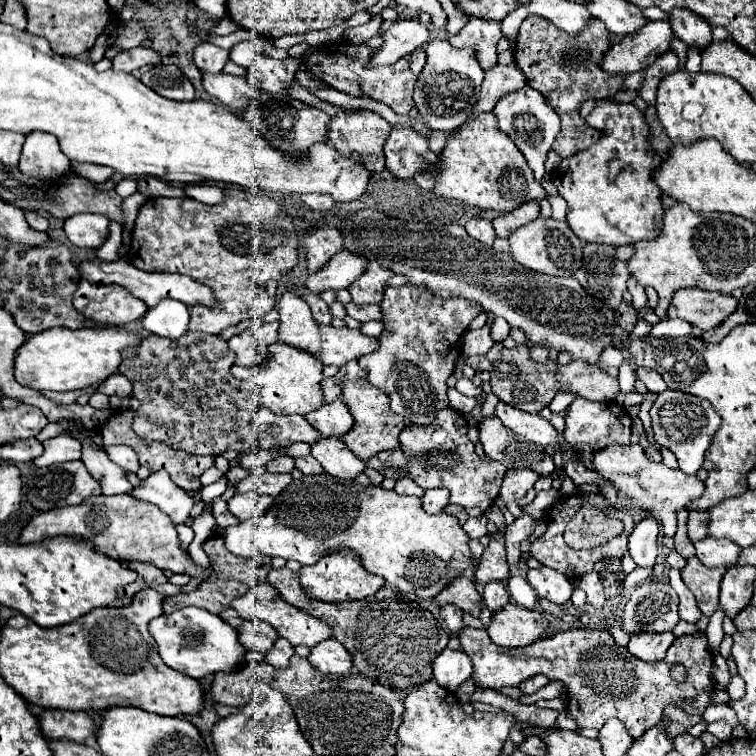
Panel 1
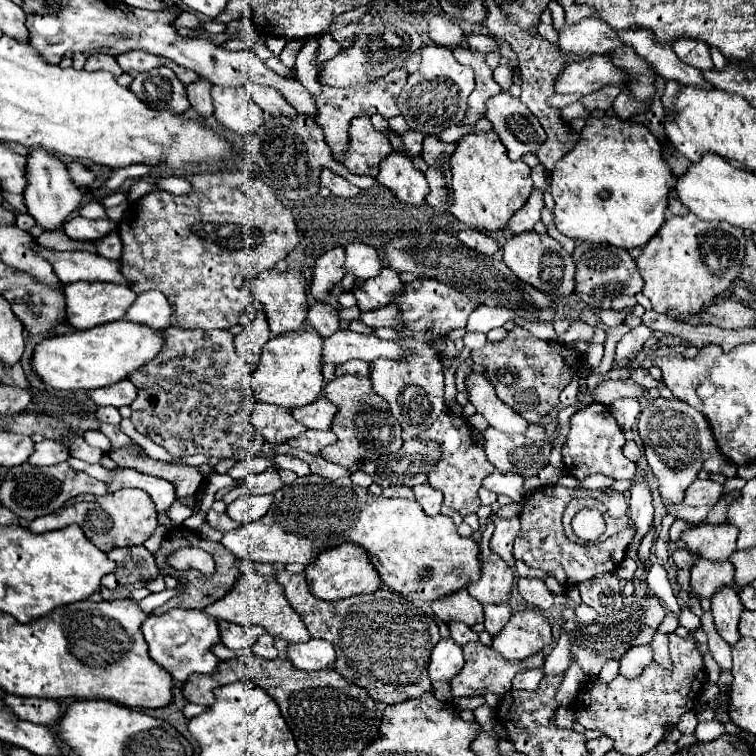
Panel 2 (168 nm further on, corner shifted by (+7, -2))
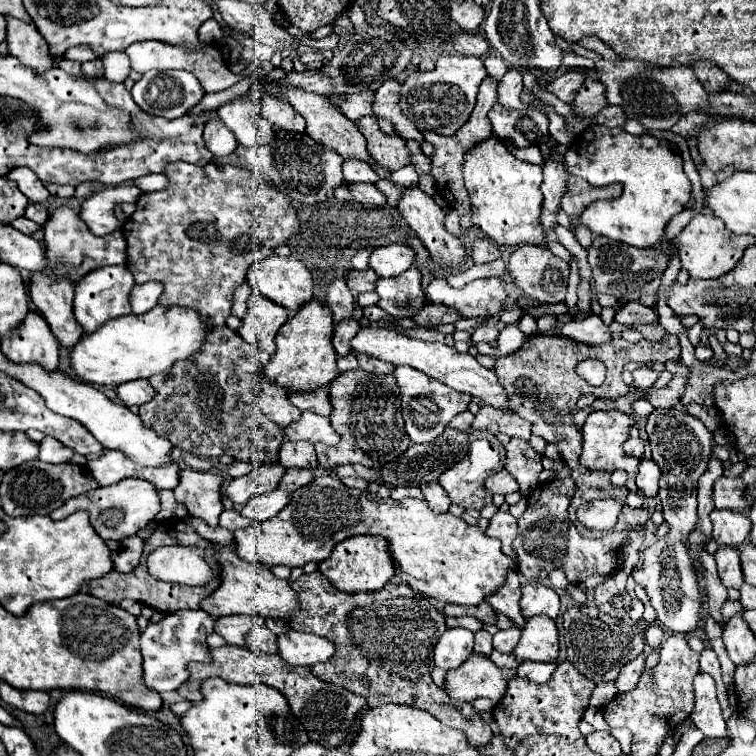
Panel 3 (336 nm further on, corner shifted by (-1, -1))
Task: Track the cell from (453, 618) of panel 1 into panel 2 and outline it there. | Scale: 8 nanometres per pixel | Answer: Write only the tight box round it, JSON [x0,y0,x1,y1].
[449,621,479,645]

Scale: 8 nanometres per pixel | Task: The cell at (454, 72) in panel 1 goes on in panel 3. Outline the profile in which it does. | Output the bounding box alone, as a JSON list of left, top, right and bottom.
[399,56,487,136]

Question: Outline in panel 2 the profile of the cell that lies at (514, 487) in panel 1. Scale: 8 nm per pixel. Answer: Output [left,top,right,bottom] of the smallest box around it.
[483,471,525,501]

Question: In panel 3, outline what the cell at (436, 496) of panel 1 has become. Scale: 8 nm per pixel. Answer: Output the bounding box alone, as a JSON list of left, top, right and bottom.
[421,482,451,514]

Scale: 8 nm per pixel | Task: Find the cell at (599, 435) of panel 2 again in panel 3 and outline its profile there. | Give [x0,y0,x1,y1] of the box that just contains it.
[581,410,637,478]

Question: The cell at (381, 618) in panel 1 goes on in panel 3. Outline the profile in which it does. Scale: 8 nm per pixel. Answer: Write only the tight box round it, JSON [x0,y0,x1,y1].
[289,570,493,748]

